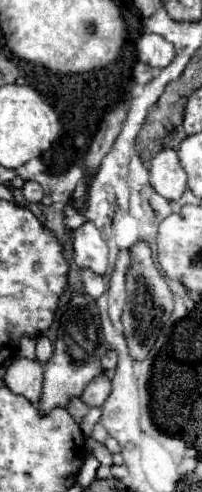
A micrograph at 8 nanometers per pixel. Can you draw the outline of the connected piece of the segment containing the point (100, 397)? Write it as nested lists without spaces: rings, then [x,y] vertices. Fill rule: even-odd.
[[[102,372],[86,386],[86,390],[82,394],[82,402],[88,406],[102,406],[106,402],[106,398],[110,396],[110,390],[112,390],[112,380]]]

